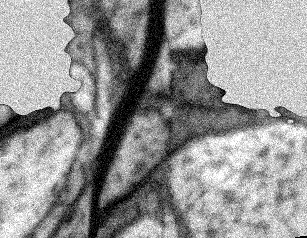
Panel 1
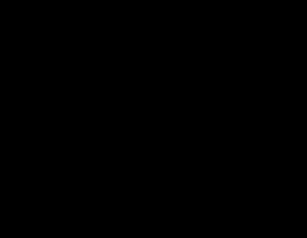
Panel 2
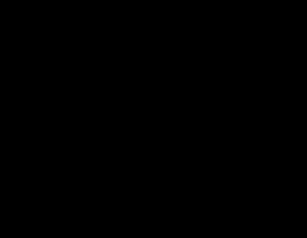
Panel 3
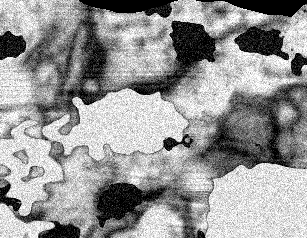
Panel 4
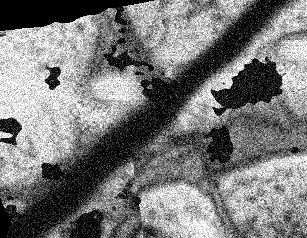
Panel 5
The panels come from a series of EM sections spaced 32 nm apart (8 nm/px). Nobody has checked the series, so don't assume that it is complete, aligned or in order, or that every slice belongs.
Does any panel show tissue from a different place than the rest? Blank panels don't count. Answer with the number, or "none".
none

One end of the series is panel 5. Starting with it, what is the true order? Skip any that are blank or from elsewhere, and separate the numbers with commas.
5, 4, 1

